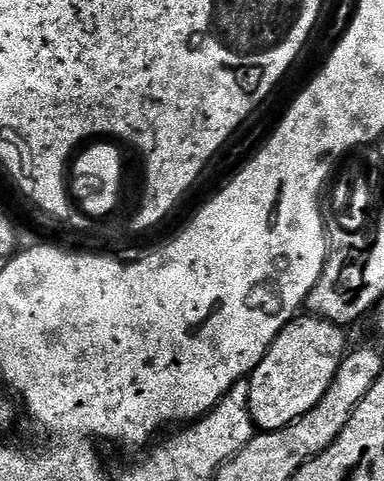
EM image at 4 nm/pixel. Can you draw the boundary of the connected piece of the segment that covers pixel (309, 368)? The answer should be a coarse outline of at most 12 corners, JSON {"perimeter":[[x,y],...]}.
{"perimeter":[[283,327],[250,374],[259,430],[282,429],[328,391],[347,330]]}

